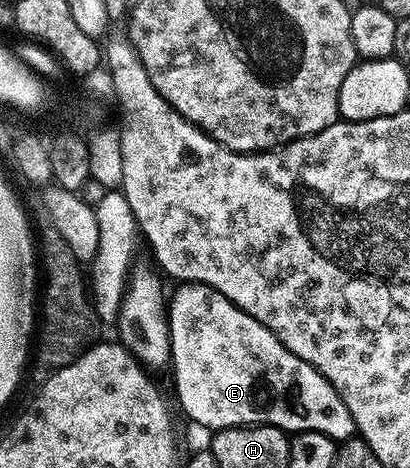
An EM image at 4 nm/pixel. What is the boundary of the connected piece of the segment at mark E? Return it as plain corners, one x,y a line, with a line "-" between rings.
183,283
178,288
179,290
172,297
170,294
169,297
171,335
169,365
171,369
175,368
175,393
179,396
179,403
189,420
204,425
205,428
211,429
210,431
228,429
238,425
272,425
291,435
304,433
305,431
317,431
321,435
329,435
337,443
352,440
356,436
357,430
353,423
353,415
349,415
349,407
345,407
341,395
337,395
337,391
313,366
305,363
305,359
297,359
297,355
293,355
293,351
289,351
289,347
285,347
285,343
281,343
281,339
277,339
277,335
273,331
269,331
269,327
265,327
260,321
253,319
253,315
241,311
241,307
237,307
229,299
225,299
225,295
221,295
221,291
217,291
213,287
198,283

